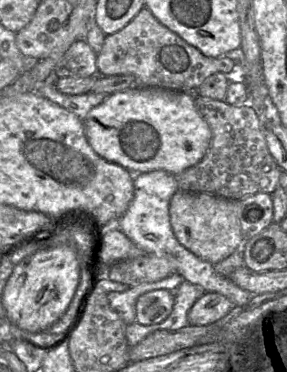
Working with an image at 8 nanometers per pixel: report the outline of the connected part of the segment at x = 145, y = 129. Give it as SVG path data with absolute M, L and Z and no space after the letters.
M136 87L107 95L83 123L95 153L133 174L164 170L177 175L203 159L212 139L209 125L197 111L195 97L160 88Z

